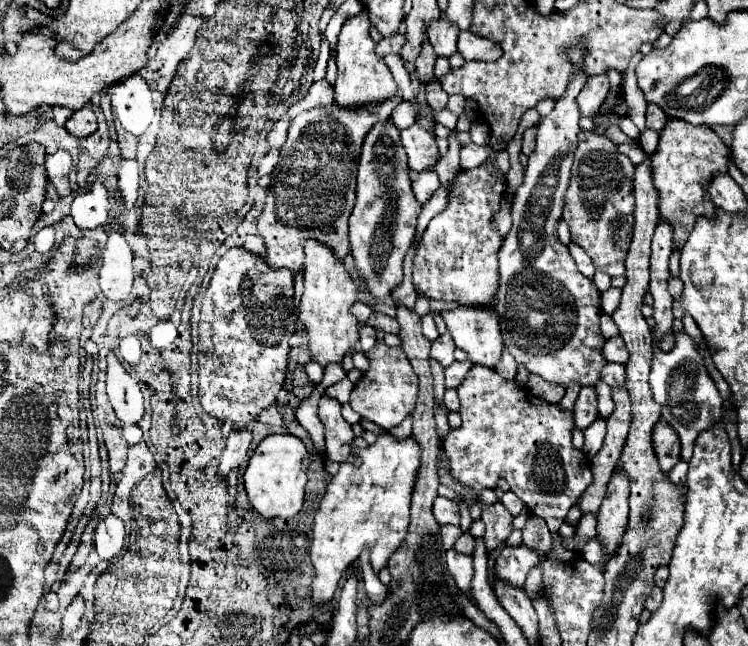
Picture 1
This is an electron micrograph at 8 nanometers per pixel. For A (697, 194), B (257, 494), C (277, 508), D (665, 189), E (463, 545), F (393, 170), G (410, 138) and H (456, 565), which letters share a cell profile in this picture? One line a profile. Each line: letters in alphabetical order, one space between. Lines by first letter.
A D
B C
E
F
G
H

